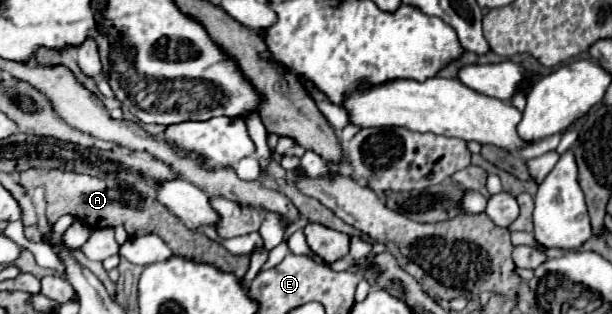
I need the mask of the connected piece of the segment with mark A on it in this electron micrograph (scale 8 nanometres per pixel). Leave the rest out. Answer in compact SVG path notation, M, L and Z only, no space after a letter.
M27 169L19 173L19 183L27 189L45 187L49 223L55 223L61 215L73 215L85 221L87 225L91 225L93 229L123 225L129 237L155 233L173 249L175 255L185 259L195 259L197 263L211 263L213 267L219 267L219 271L231 271L233 275L243 277L249 269L249 255L233 255L221 243L209 239L207 235L187 229L183 221L175 217L165 205L161 205L153 195L129 189L127 183L119 183L115 179L91 177L75 171L63 171L63 169Z

